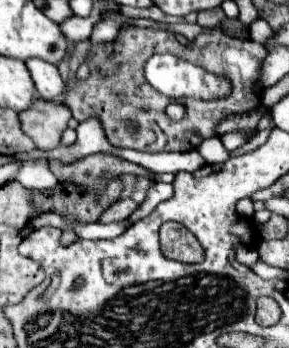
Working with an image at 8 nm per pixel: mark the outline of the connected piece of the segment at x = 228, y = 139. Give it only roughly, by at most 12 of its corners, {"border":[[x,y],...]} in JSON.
{"border":[[238,132],[224,134],[220,140],[228,152],[246,144]]}

